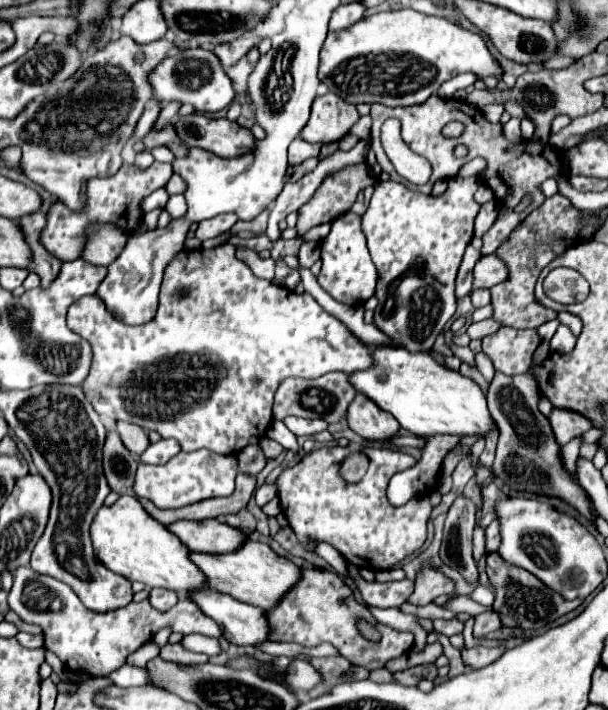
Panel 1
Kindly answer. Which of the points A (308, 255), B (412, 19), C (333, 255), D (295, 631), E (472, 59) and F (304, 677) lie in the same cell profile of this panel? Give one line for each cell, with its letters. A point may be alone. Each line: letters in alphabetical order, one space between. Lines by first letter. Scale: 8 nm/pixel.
A
B E
C
D
F

